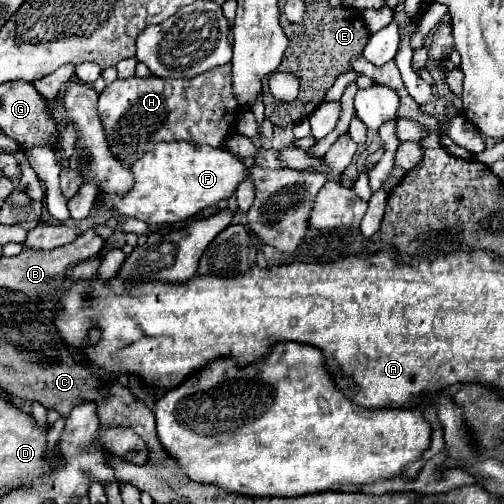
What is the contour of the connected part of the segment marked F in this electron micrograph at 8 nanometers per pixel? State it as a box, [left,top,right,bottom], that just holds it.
[103,142,249,224]

